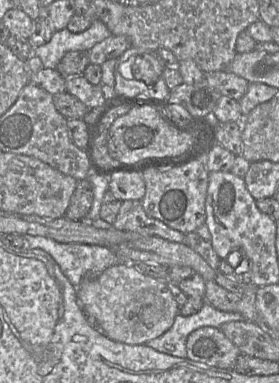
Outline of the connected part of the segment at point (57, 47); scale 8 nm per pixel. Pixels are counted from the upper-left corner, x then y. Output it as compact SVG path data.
M96 19L81 33L73 33L67 28L54 32L48 43L33 48L32 55L41 59L44 68L56 69L67 52L89 51L110 35L108 27L101 20Z

